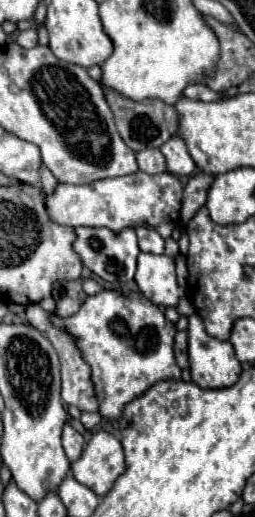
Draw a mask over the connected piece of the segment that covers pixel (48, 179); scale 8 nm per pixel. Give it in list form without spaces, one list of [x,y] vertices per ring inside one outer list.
[[[41,164],[39,174],[41,174],[41,186],[43,186],[43,190],[45,190],[47,194],[51,194],[51,192],[53,192],[53,188],[57,186],[55,176],[53,176],[53,174],[49,172],[49,168],[47,168],[47,166],[43,166],[43,164]]]

